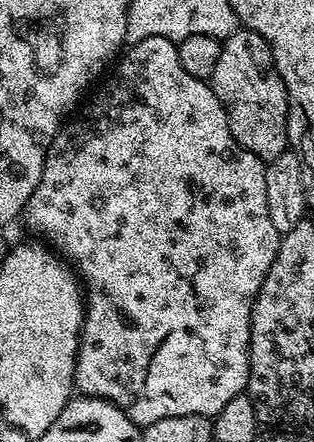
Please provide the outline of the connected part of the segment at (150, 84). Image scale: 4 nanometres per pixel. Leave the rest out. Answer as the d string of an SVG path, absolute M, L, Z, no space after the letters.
M147 36L142 38L142 42L131 45L111 65L102 83L87 97L88 105L86 100L83 107L61 127L48 147L42 178L34 194L30 194L22 213L22 220L28 223L29 230L37 232L41 241L51 245L69 265L74 266L86 293L84 329L80 332L80 349L76 355L75 387L85 396L108 400L141 426L175 416L215 418L230 398L241 395L247 389L252 307L274 262L282 235L274 230L274 222L270 222L270 206L266 206L265 161L236 141L226 110L222 102L218 102L211 83L194 78L194 74L186 74L176 45L174 40Z

